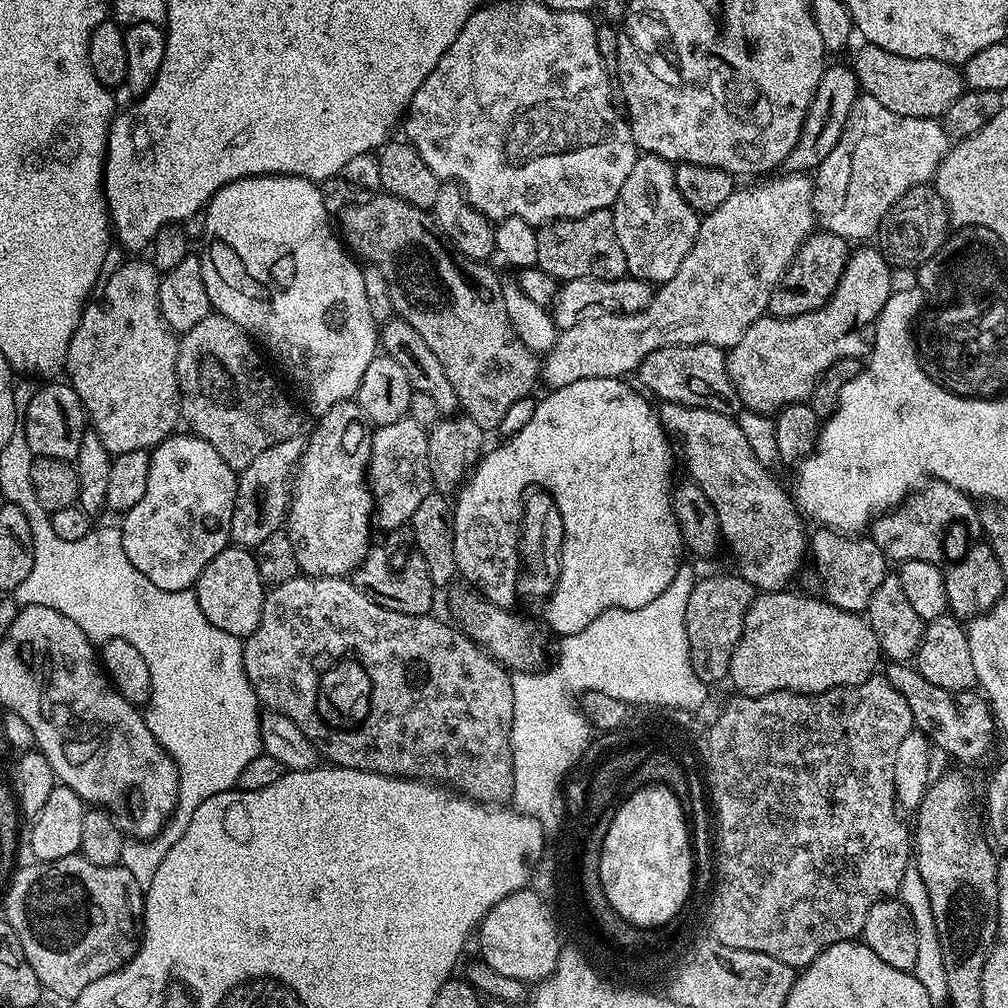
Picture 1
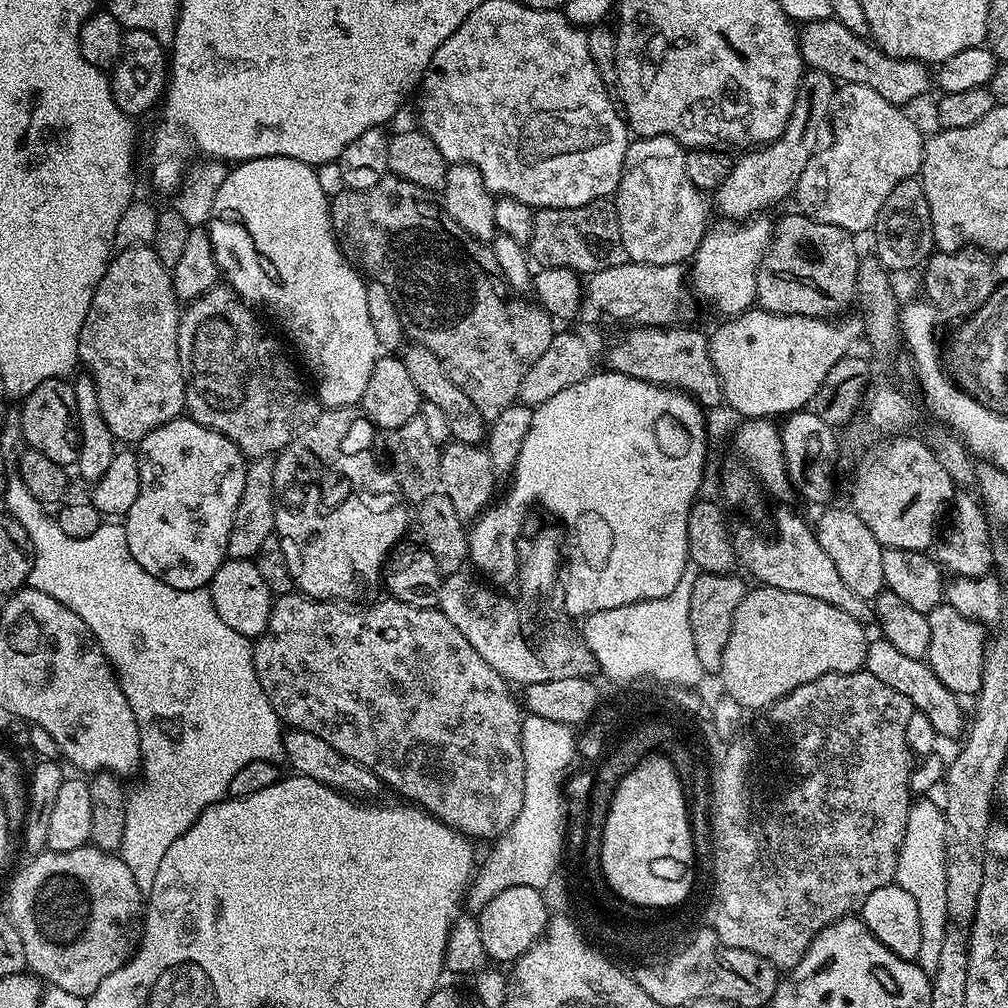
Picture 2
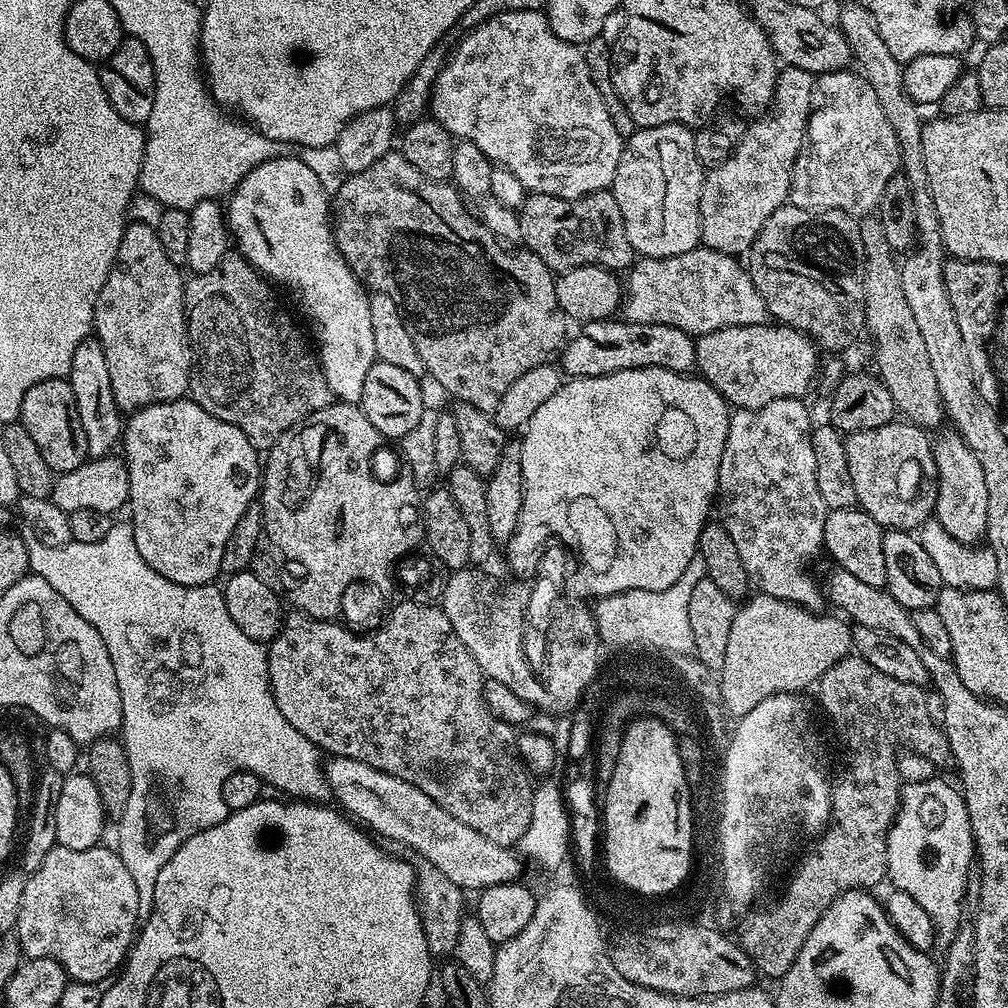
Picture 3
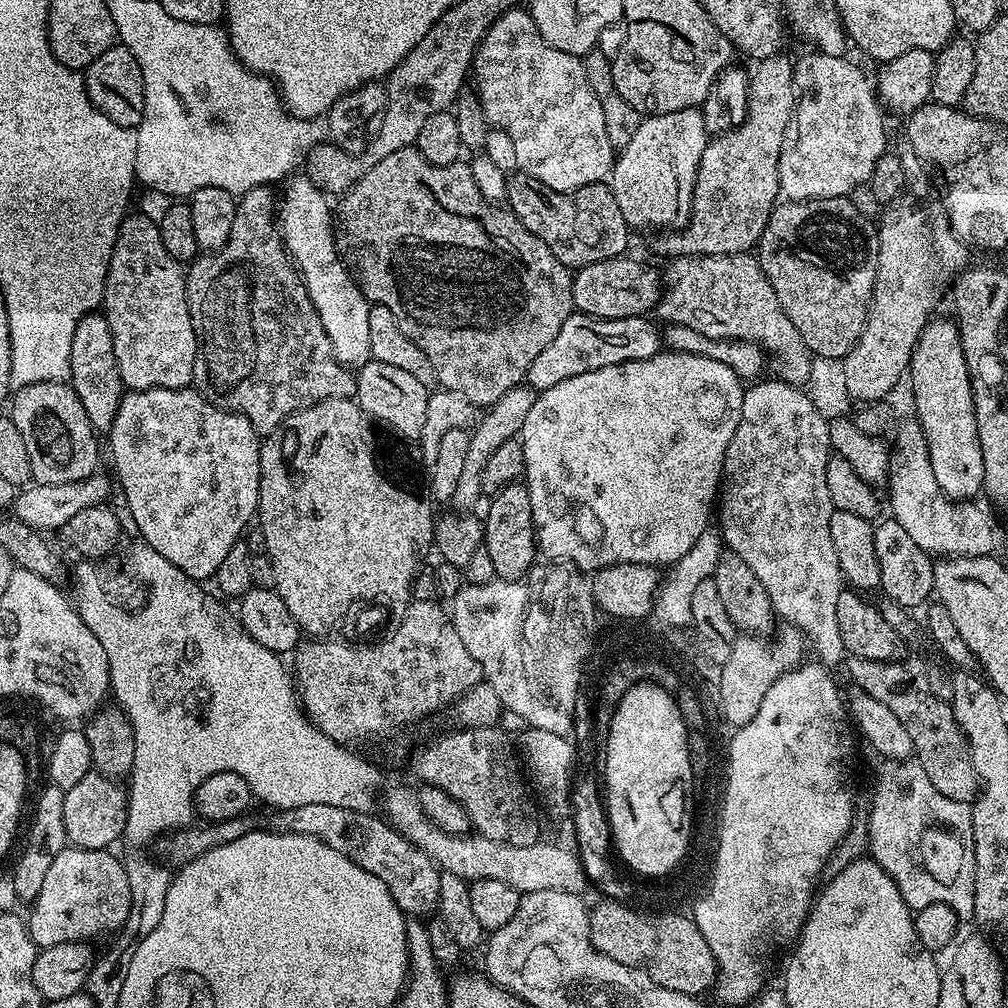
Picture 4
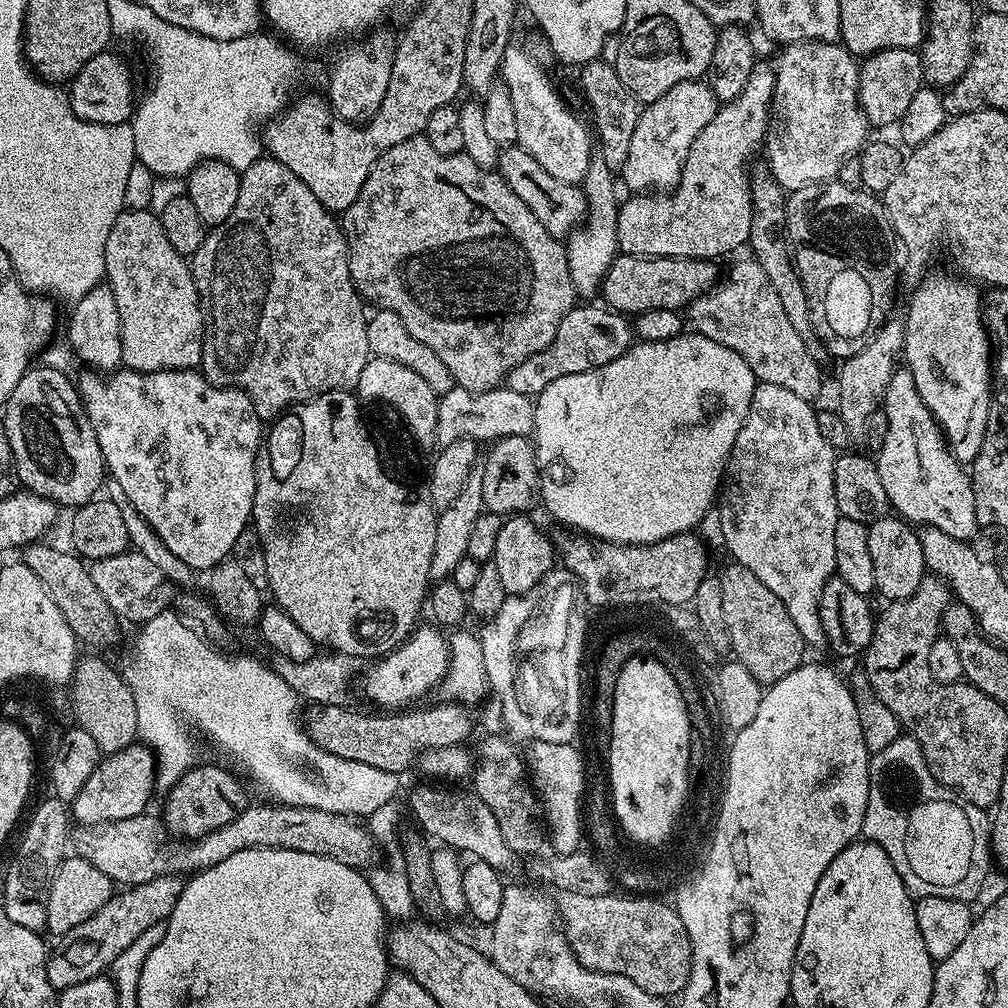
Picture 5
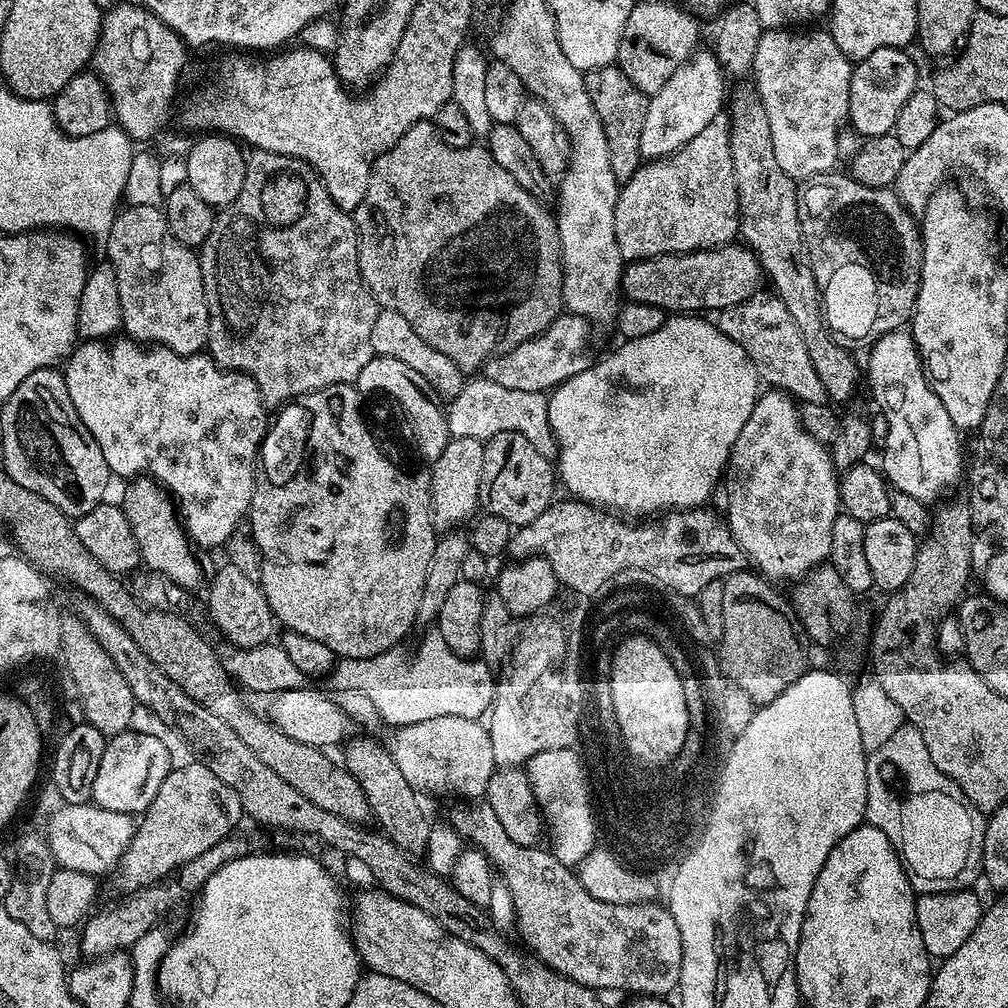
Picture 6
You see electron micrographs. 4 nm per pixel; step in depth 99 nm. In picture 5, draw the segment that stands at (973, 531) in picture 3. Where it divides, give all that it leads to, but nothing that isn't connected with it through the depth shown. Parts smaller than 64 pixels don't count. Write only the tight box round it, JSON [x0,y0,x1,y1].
[902,276,994,466]

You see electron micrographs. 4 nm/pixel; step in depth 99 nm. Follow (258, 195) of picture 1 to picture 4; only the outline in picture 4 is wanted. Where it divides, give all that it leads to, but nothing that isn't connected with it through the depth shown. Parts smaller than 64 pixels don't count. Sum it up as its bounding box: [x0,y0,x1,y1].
[278,174,370,369]

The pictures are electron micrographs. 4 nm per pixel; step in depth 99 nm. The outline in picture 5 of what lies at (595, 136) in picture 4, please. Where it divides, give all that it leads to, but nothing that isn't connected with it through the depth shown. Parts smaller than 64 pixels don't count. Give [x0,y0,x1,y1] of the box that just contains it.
[499,46,594,184]

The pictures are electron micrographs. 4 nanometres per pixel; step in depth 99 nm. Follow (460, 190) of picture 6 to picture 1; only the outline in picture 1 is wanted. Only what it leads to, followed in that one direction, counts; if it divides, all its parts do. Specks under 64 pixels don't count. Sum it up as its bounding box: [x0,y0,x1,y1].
[338,194,542,430]

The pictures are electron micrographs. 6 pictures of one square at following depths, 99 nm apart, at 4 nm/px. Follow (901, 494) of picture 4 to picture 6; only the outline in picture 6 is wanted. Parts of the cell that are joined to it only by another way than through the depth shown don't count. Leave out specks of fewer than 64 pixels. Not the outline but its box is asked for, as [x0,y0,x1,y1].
[866,331,966,502]

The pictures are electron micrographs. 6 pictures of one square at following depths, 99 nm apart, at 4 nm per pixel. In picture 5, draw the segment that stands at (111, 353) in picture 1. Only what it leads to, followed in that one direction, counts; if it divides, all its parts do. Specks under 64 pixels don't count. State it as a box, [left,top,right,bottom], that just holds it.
[104,210,204,372]

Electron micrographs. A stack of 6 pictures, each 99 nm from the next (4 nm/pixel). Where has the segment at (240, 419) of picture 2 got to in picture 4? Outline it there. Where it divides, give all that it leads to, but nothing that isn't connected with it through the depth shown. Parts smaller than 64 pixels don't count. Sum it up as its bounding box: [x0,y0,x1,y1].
[184,186,356,434]

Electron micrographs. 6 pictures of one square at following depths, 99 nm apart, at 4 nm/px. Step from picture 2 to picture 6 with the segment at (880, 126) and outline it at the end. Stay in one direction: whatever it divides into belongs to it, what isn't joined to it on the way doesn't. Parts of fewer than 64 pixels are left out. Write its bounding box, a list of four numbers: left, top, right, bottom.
[750,27,854,182]

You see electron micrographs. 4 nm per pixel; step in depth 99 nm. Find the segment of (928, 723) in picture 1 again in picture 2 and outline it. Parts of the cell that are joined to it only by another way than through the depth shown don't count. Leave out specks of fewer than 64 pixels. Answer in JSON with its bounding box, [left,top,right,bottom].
[864,638,966,738]

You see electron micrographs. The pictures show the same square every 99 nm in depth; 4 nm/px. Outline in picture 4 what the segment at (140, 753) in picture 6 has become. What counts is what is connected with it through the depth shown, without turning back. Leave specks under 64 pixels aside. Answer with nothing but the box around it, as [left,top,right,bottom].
[62,770,128,849]

